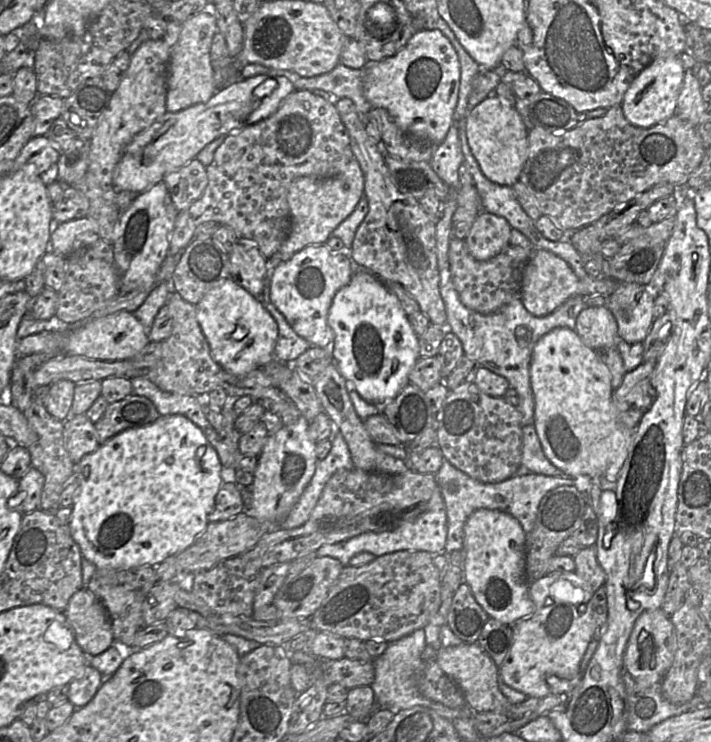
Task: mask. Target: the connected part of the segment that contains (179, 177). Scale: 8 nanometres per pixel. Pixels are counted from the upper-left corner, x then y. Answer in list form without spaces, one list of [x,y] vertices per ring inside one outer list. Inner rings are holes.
[[[194,158],[180,169],[167,174],[163,182],[177,211],[184,211],[203,194],[208,183],[206,167]]]

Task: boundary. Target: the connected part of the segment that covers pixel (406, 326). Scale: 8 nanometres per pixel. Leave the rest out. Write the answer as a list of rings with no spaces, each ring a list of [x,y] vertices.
[[[356,270],[350,282],[335,294],[327,320],[333,331],[333,360],[364,399],[382,407],[409,384],[409,373],[420,357],[419,336],[384,282],[369,271]]]

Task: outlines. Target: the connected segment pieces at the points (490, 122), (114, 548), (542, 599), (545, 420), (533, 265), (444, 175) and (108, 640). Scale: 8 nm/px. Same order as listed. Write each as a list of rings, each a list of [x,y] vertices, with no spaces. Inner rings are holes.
[[[494,93],[467,114],[465,131],[468,145],[484,176],[499,185],[514,185],[519,180],[528,153],[528,130],[515,107]]]
[[[160,415],[153,423],[127,428],[111,437],[97,450],[85,455],[74,464],[74,474],[79,483],[79,489],[74,496],[72,514],[68,523],[72,538],[80,548],[82,558],[93,563],[96,568],[129,569],[144,565],[157,566],[166,558],[176,555],[190,547],[203,533],[209,523],[209,515],[215,504],[215,497],[224,481],[224,470],[219,456],[208,442],[203,431],[188,418],[182,415]]]
[[[555,572],[530,582],[530,597],[535,604],[535,611],[530,617],[517,621],[512,626],[512,646],[499,675],[509,687],[525,693],[528,697],[544,698],[551,693],[548,680],[551,676],[560,679],[572,679],[579,670],[584,653],[593,638],[594,618],[591,599],[594,589],[575,572]]]
[[[554,328],[542,336],[533,348],[530,381],[535,404],[535,429],[543,452],[551,463],[571,478],[580,475],[591,479],[605,476],[607,480],[616,481],[628,456],[635,429],[628,429],[619,422],[613,403],[615,389],[611,384],[611,373],[595,350],[584,343],[575,329]]]
[[[534,249],[522,270],[520,298],[530,314],[542,317],[552,313],[575,295],[609,297],[615,292],[619,283],[616,280],[604,277],[592,279],[591,282],[582,282],[565,260],[550,251]]]
[[[452,124],[445,139],[435,146],[430,166],[438,177],[452,190],[460,186],[458,170],[464,162],[461,143],[459,140],[459,129]]]
[[[88,588],[74,593],[63,613],[74,631],[77,644],[87,657],[99,655],[114,644],[109,614]]]

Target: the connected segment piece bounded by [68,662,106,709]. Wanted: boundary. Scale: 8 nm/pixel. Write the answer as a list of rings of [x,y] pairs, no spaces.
[[[88,662],[83,671],[69,683],[68,701],[77,709],[86,706],[95,697],[105,679]]]

